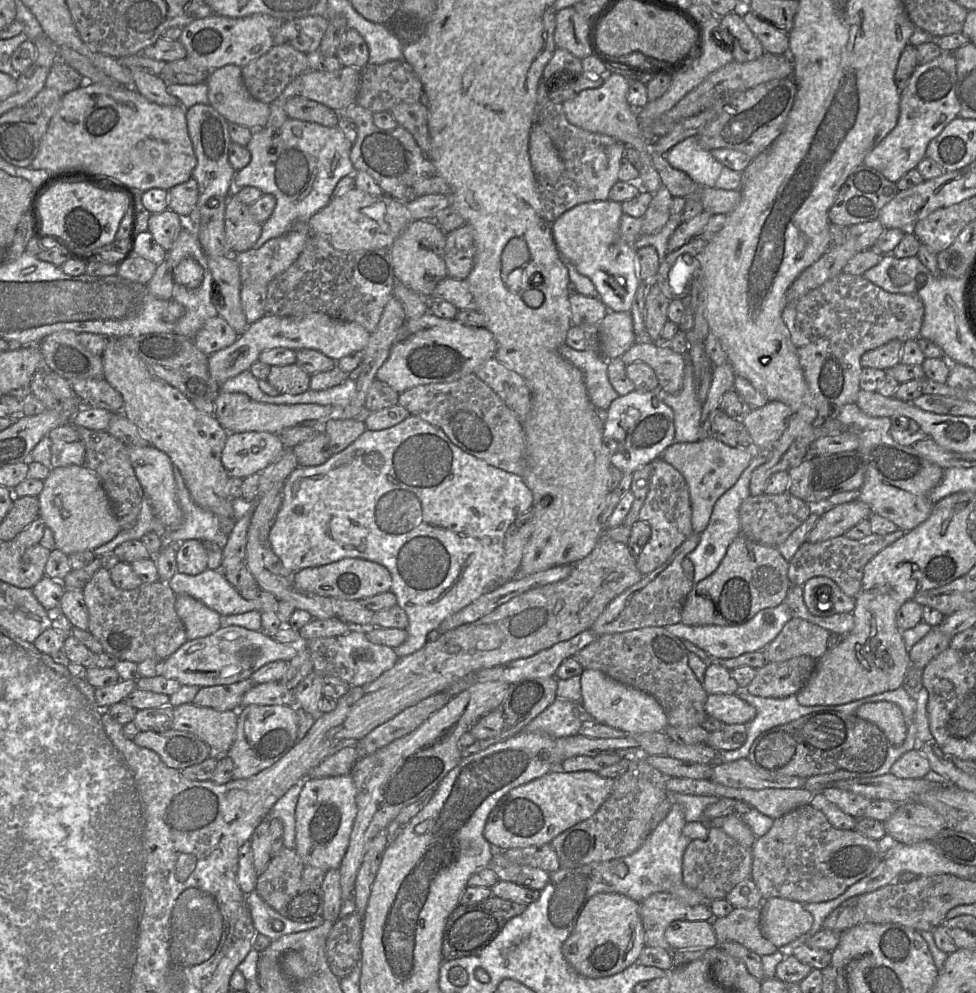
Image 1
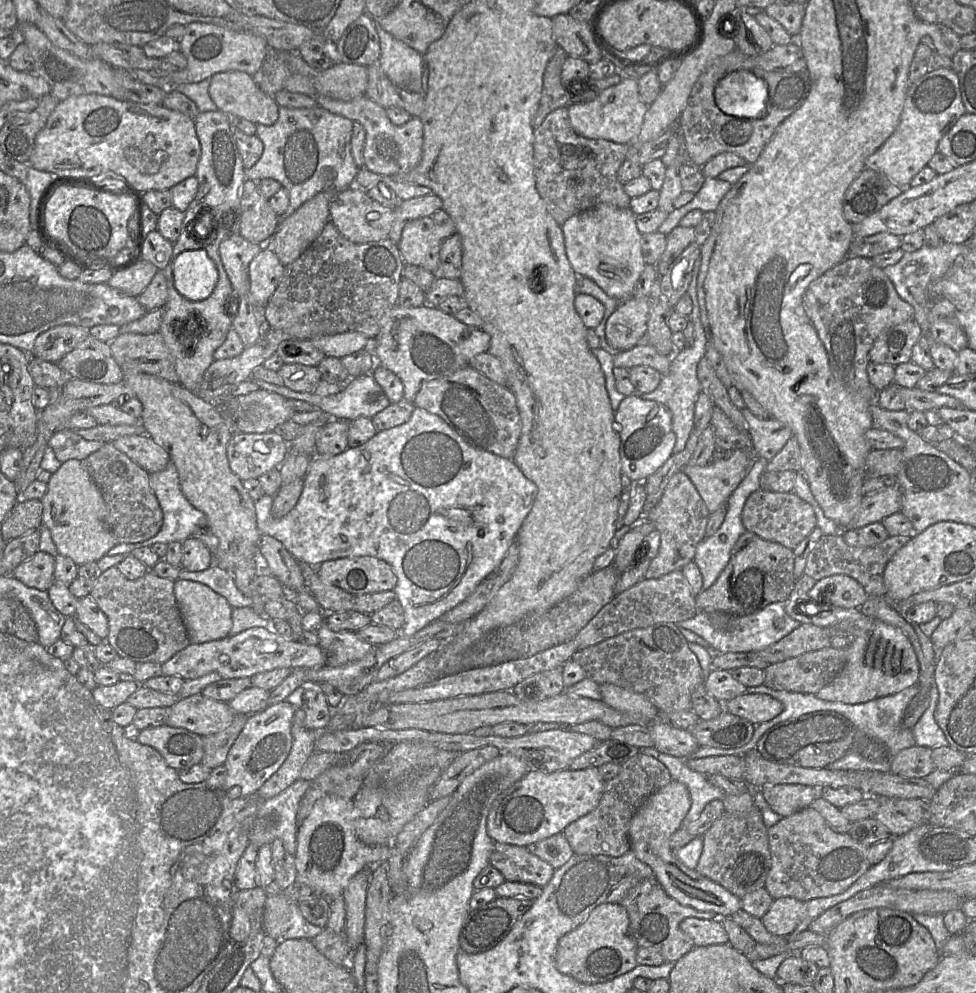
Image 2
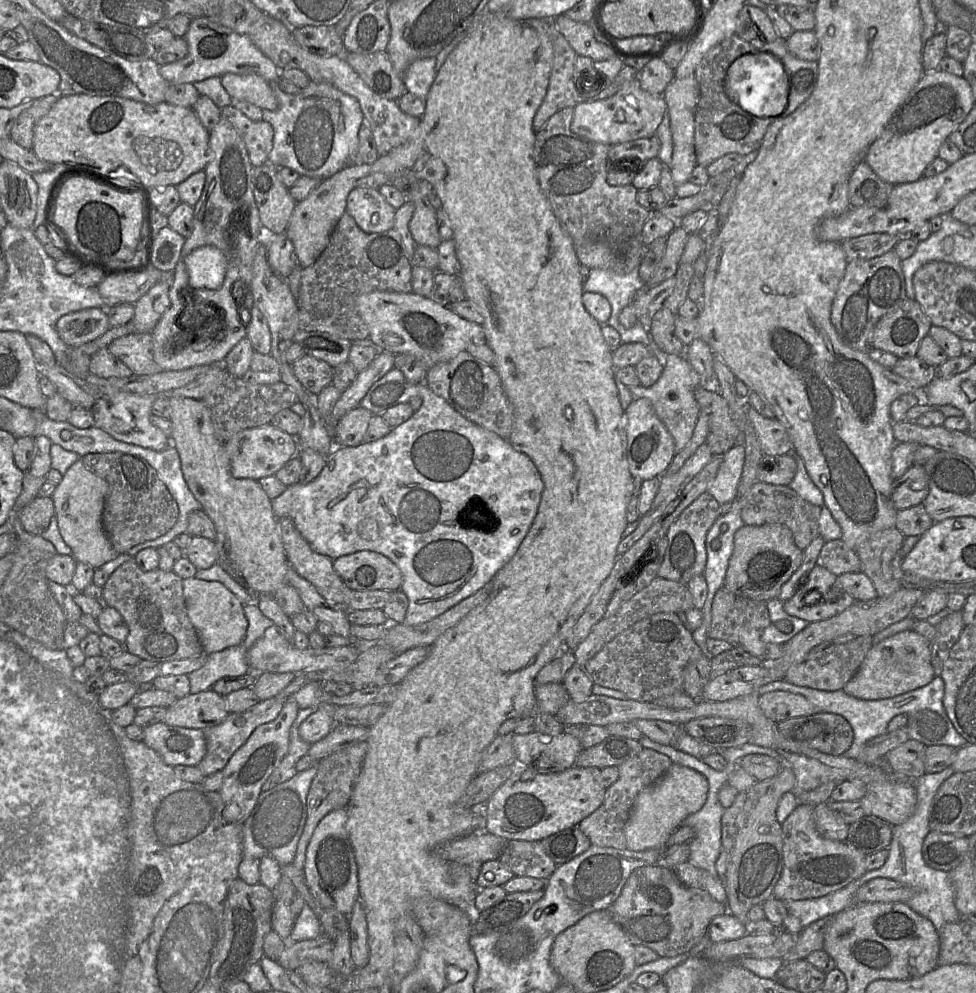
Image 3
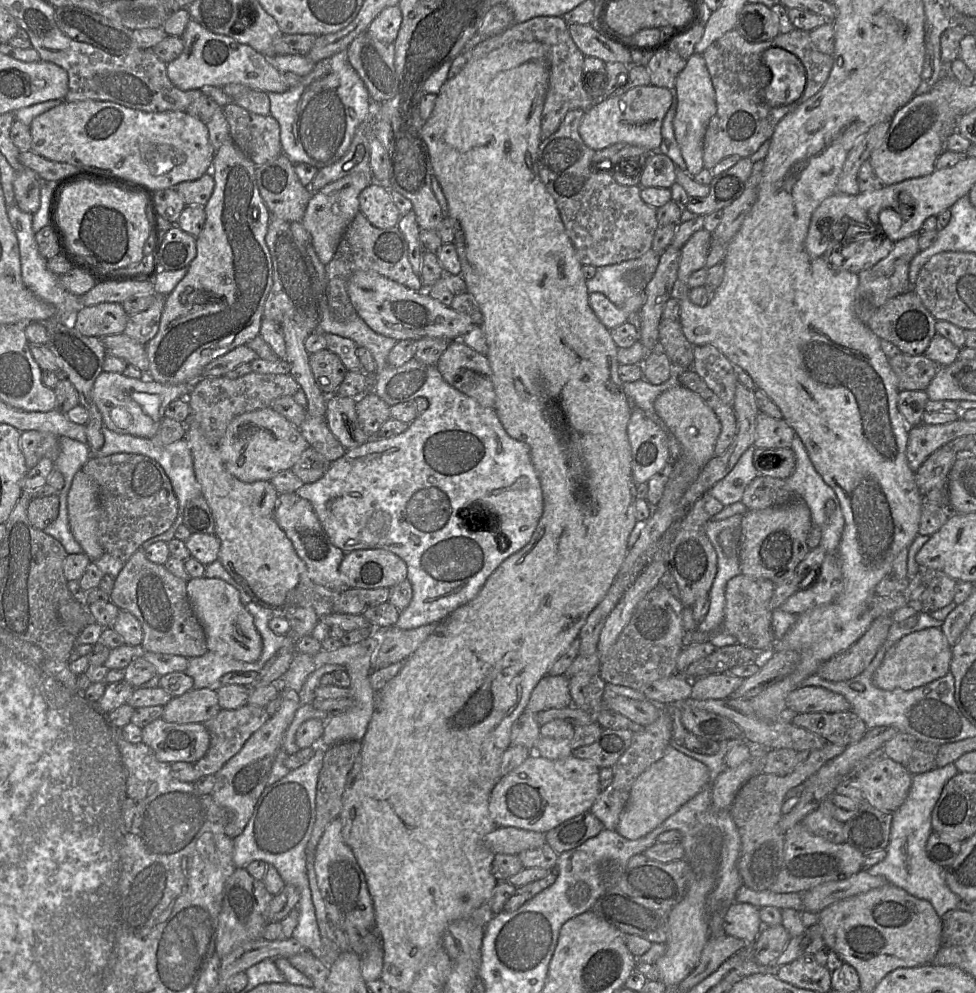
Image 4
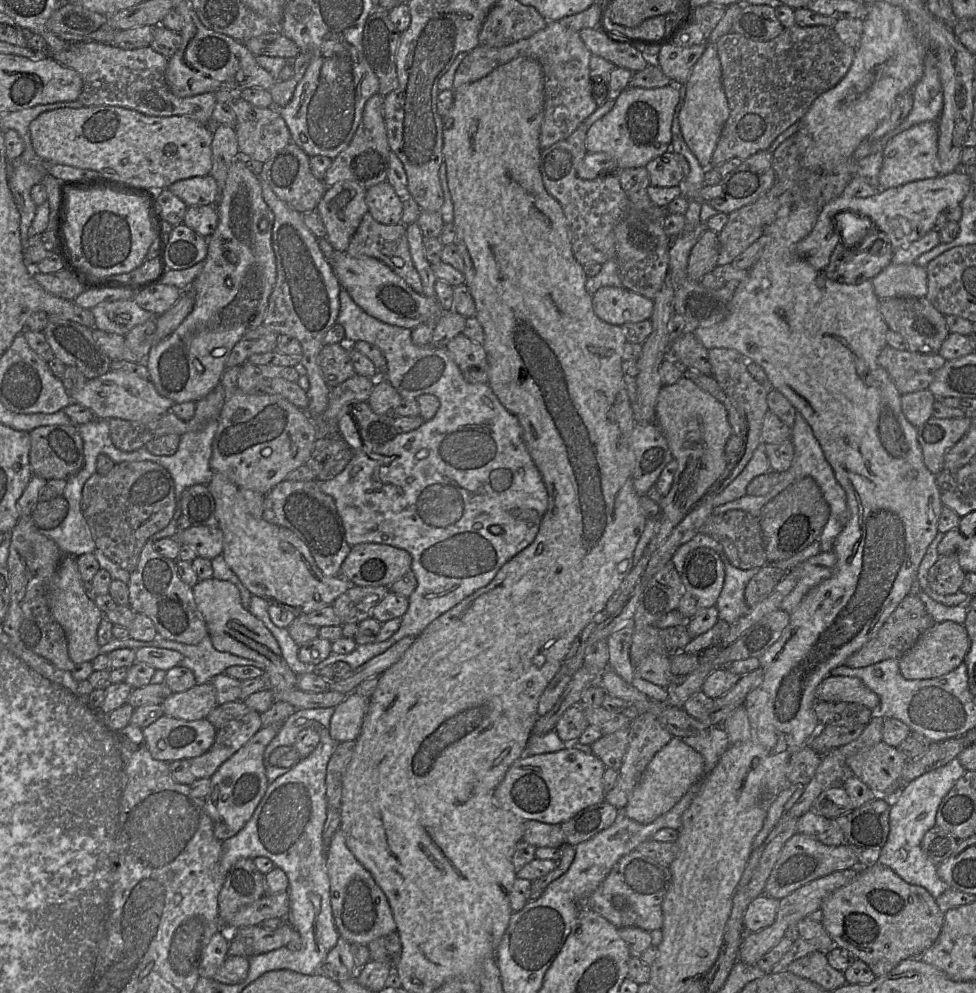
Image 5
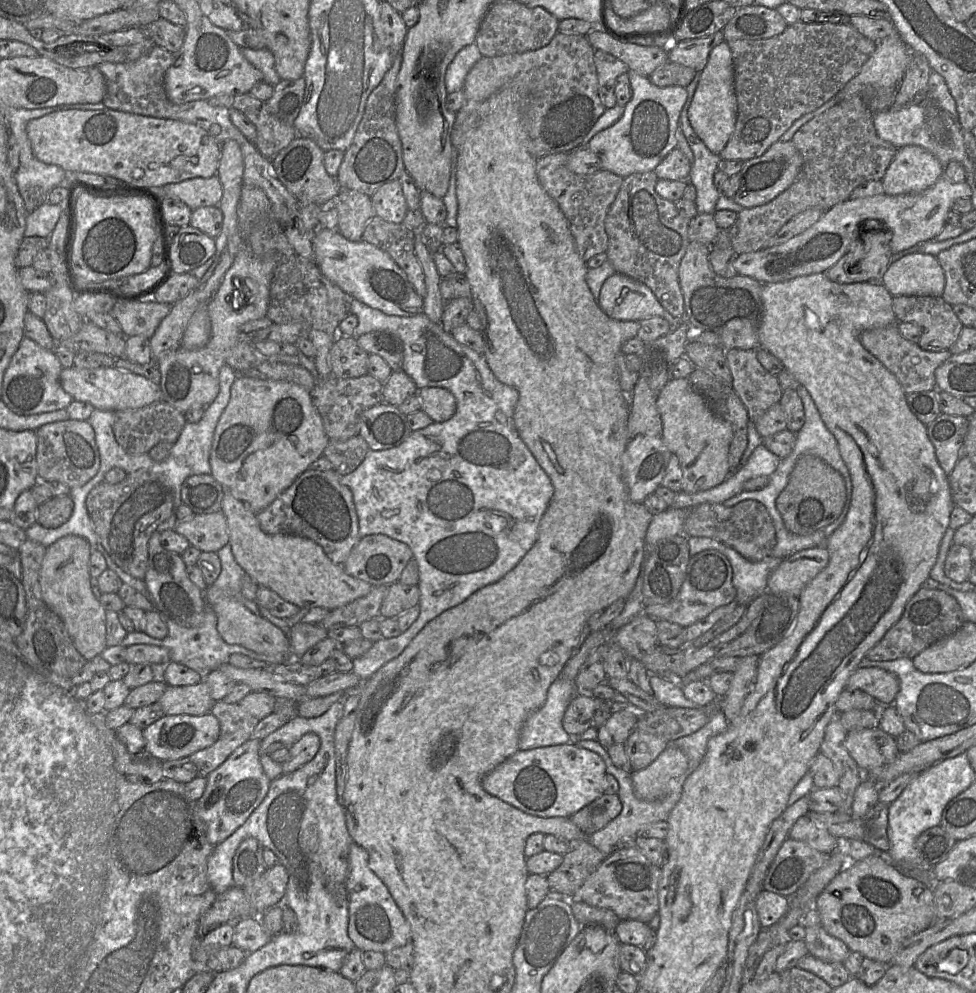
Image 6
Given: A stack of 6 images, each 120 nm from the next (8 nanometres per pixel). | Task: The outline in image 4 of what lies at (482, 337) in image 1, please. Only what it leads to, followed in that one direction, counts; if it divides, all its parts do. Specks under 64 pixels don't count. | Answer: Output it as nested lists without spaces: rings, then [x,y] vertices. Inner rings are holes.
[[[375,272],[354,273],[348,282],[348,294],[358,316],[373,331],[398,342],[425,337],[455,341],[475,326],[468,316],[430,297],[428,291],[414,291]]]

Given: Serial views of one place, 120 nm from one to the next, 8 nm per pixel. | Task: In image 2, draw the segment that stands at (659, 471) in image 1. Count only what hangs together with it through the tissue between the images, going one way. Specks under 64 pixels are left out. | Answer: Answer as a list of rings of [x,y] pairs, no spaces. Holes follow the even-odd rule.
[[[683,472],[675,473],[669,480],[658,503],[643,517],[654,524],[660,532],[660,547],[651,560],[645,578],[659,578],[693,561],[697,545],[705,538],[706,525],[710,517],[703,499],[695,485]]]

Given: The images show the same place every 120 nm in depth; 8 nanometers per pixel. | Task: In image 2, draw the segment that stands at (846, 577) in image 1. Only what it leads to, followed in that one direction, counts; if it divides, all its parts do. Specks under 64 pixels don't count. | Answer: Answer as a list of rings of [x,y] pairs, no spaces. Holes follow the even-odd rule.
[[[841,534],[822,535],[807,557],[803,574],[816,581],[832,575],[847,575],[863,587],[868,597],[885,595],[886,588],[883,581],[885,567],[909,540],[909,536],[889,536],[875,546],[853,547],[843,540]]]

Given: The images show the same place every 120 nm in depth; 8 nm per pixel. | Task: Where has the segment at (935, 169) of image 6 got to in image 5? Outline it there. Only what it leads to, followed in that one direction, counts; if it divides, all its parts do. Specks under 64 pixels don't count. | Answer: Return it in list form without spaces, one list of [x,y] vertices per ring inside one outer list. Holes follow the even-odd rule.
[[[926,121],[892,137],[881,151],[883,164],[879,174],[879,188],[885,190],[909,182],[937,177],[939,175],[936,168],[938,136],[938,121]]]

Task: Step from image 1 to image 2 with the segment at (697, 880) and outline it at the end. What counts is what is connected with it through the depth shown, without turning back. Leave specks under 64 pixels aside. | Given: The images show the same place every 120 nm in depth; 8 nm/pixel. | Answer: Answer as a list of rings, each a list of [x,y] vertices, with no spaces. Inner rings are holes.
[[[758,807],[746,813],[725,812],[703,835],[703,850],[695,870],[717,882],[739,898],[765,887],[771,868],[771,853],[768,842],[768,828]]]

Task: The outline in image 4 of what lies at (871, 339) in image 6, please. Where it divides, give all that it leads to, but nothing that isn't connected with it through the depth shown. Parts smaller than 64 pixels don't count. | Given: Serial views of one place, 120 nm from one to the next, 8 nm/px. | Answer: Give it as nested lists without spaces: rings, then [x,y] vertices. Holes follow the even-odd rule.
[[[899,353],[889,359],[889,364],[897,377],[900,391],[926,390],[939,368],[942,367],[924,354]]]

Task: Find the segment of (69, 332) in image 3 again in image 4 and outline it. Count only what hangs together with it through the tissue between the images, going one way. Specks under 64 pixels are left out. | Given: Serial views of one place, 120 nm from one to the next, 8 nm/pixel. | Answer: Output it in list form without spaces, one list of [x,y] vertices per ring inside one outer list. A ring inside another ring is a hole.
[[[99,303],[82,307],[72,319],[72,326],[85,336],[103,338],[124,332],[129,315],[121,303]]]

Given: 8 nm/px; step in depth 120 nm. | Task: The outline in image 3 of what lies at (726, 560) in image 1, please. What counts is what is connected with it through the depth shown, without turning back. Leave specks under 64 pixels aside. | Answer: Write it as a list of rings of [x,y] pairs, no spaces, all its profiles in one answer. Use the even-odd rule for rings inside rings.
[[[783,524],[744,525],[734,536],[733,554],[729,560],[723,587],[756,601],[778,598],[782,586],[803,561],[803,550],[794,542],[792,531]]]

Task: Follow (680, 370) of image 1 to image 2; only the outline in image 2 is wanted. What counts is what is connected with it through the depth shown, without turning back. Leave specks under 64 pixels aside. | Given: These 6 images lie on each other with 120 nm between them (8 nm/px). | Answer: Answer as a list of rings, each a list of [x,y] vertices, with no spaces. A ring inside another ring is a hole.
[[[637,345],[630,350],[614,354],[614,366],[631,369],[635,366],[646,365],[658,370],[662,375],[667,374],[671,358],[661,354],[653,345]]]

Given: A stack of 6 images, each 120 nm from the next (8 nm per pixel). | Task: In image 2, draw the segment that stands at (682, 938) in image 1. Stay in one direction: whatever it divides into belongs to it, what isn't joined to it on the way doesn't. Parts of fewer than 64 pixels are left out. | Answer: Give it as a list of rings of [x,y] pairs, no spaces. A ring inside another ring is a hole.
[[[688,917],[680,924],[681,930],[694,942],[695,946],[728,943],[728,934],[719,919]]]

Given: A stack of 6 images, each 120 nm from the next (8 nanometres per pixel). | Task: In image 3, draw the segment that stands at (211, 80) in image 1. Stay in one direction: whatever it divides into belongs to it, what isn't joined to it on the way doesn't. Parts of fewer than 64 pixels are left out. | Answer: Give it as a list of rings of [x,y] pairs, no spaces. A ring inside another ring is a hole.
[[[225,74],[221,83],[233,101],[247,101],[261,109],[274,111],[278,102],[269,83],[256,75]]]

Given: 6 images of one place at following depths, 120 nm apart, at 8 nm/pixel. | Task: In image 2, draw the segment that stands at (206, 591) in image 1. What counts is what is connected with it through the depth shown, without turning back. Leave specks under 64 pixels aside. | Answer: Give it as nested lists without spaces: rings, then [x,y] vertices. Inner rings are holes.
[[[215,564],[200,572],[182,569],[178,580],[198,582],[210,587],[217,594],[223,596],[233,609],[251,607],[253,604],[252,599],[237,588],[230,574]]]

